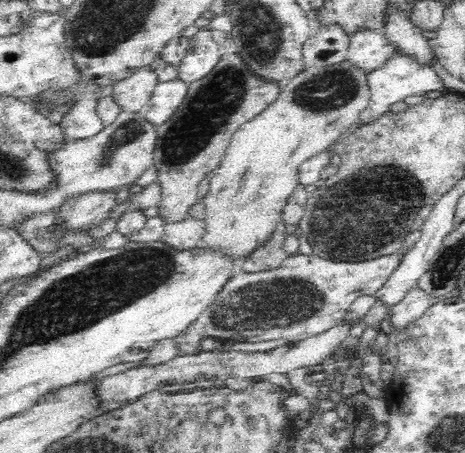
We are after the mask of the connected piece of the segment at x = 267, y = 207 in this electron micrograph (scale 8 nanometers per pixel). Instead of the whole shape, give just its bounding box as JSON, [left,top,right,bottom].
[202,60,371,256]

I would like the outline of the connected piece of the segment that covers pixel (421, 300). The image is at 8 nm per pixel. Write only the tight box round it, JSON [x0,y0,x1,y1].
[390,283,436,330]

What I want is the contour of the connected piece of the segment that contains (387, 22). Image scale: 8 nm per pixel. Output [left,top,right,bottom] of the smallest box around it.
[381,1,435,64]

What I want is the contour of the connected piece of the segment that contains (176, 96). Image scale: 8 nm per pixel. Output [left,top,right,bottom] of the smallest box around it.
[139,78,189,128]

